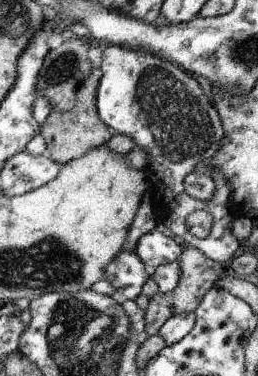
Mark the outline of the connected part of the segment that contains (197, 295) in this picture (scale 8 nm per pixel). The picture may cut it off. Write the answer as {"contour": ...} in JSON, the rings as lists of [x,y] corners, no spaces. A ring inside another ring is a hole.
{"contour":[[[183,247],[178,262],[182,266],[182,275],[178,286],[167,293],[154,293],[152,298],[148,299],[148,305],[145,314],[145,329],[148,337],[154,336],[160,330],[160,327],[174,315],[183,312],[194,312],[201,303],[204,295],[209,289],[214,287],[214,283],[227,271],[223,264],[209,259],[200,249],[196,247]]]}

